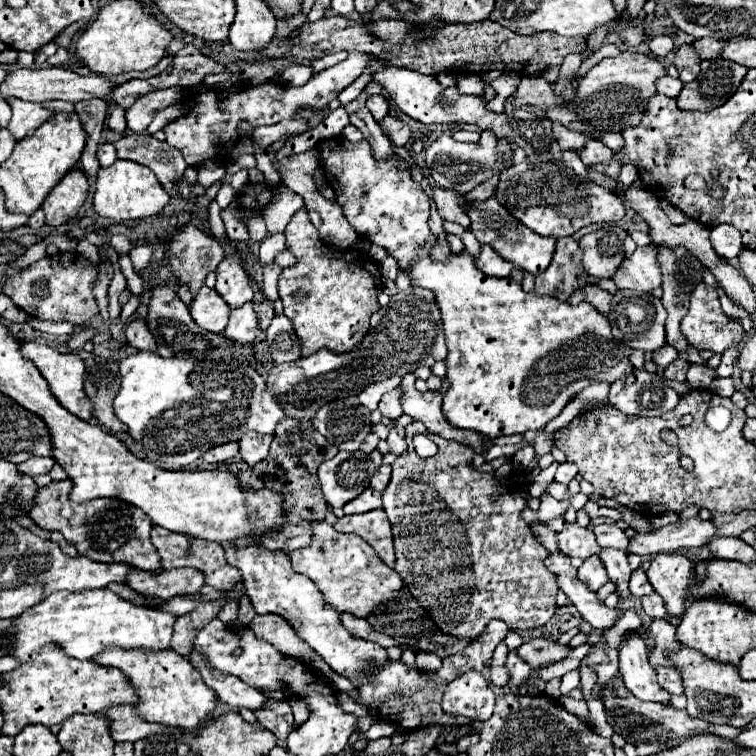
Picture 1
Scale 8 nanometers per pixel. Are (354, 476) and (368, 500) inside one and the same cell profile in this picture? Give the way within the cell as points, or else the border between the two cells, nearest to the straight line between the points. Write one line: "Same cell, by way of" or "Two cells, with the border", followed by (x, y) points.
Two cells, with the border (343, 508), (349, 501), (355, 500), (355, 497), (358, 497), (367, 487), (370, 486)

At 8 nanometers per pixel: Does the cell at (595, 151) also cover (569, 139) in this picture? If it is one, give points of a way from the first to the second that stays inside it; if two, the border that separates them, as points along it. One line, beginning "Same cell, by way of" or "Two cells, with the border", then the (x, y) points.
Two cells, with the border (576, 152), (578, 150), (581, 150), (587, 144), (587, 141), (590, 138)

